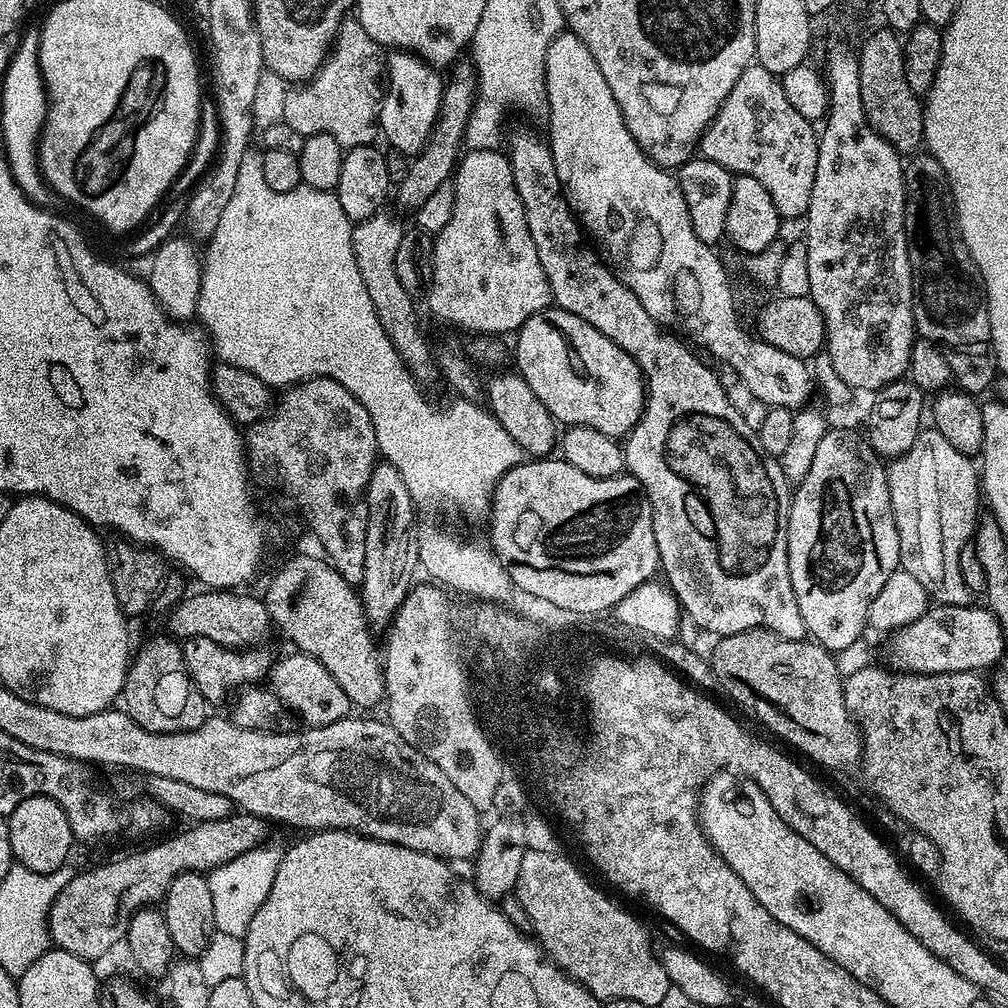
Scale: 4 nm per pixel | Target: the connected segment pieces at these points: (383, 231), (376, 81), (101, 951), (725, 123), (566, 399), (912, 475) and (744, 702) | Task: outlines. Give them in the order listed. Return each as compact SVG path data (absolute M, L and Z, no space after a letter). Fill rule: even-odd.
M388 210L375 212L370 218L359 221L352 229L352 249L354 262L358 262L358 274L362 274L362 283L366 286L366 294L370 294L370 302L374 302L374 310L378 314L378 322L386 330L390 342L408 367L408 372L421 386L429 386L435 380L441 379L440 367L436 364L436 356L428 345L426 337L420 333L416 325L416 312L412 309L414 298L402 290L402 282L398 282L396 255L398 242L402 242L405 225L400 225L396 216L391 216Z
M355 18L345 19L332 43L328 58L311 80L301 83L284 100L282 122L303 136L330 134L347 150L377 143L380 102L386 95L385 49Z
M233 814L228 818L222 818L221 821L202 821L188 827L192 828L162 840L158 844L152 844L141 852L132 852L121 860L100 864L97 868L82 873L81 876L80 873L73 875L72 881L58 894L58 898L52 903L52 908L48 912L48 935L51 943L61 948L63 952L69 952L89 962L97 962L96 960L102 959L119 940L121 943L127 937L134 913L141 908L159 905L163 901L174 878L178 878L183 872L207 874L212 869L233 860L238 854L261 847L267 841L264 839L268 836L270 824L261 816Z
M749 66L734 82L734 90L724 99L718 114L708 123L698 145L698 152L703 159L718 162L718 166L728 169L733 174L753 176L766 186L770 198L774 198L774 206L781 217L803 217L810 206L810 198L814 190L814 174L818 166L818 132L813 121L802 118L790 106L786 98L786 90L782 90L780 81L770 70L759 66Z
M555 306L543 308L538 314L526 318L526 322L515 333L516 364L515 371L542 398L542 406L564 426L590 426L602 430L602 434L623 438L632 431L644 414L646 381L636 359L626 354L606 334L602 334L590 322L578 318Z
M921 430L906 459L893 459L886 468L892 513L900 532L900 568L914 574L936 604L967 604L970 600L962 557L976 531L980 504L982 508L982 480L972 463L940 432ZM907 472L908 489L904 492Z
M751 628L738 634L721 636L715 641L716 649L710 652L710 663L719 691L724 691L738 707L749 712L764 728L769 728L780 740L797 748L824 768L840 772L861 763L864 742L862 733L852 714L846 710L844 682L836 657L821 644L811 639L787 640L768 628Z

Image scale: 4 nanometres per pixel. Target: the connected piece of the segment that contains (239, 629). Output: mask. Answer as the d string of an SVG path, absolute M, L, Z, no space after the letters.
M202 590L200 594L185 595L168 615L169 631L180 640L194 637L209 638L224 648L255 649L263 645L268 631L273 631L272 615L268 613L263 599L240 596L236 590Z

